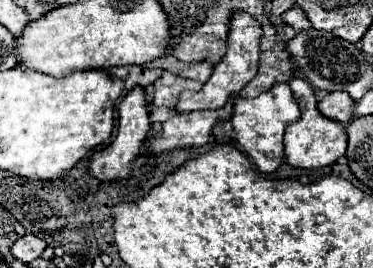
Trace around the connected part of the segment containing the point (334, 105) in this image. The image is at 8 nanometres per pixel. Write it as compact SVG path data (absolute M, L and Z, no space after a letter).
M334 91L334 93L326 93L320 101L318 101L318 111L338 123L348 123L352 119L352 111L354 111L354 99L348 97L348 93L344 91Z

